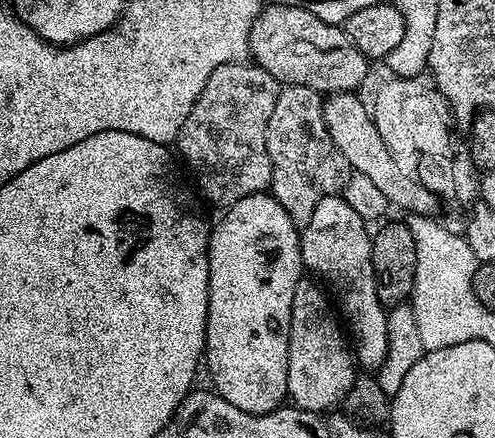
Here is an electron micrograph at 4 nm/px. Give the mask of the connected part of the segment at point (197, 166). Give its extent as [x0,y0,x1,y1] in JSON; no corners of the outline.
[175,63,283,211]

